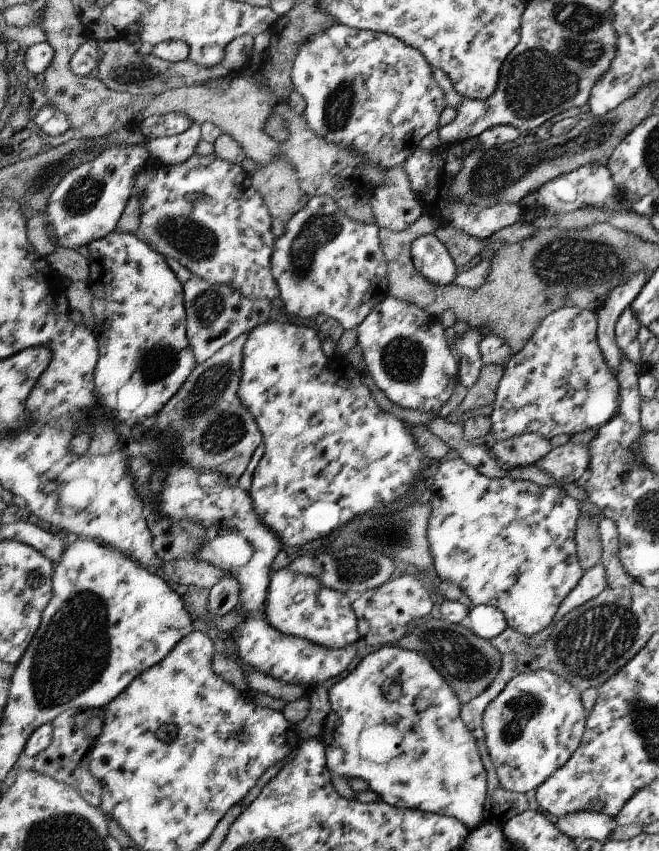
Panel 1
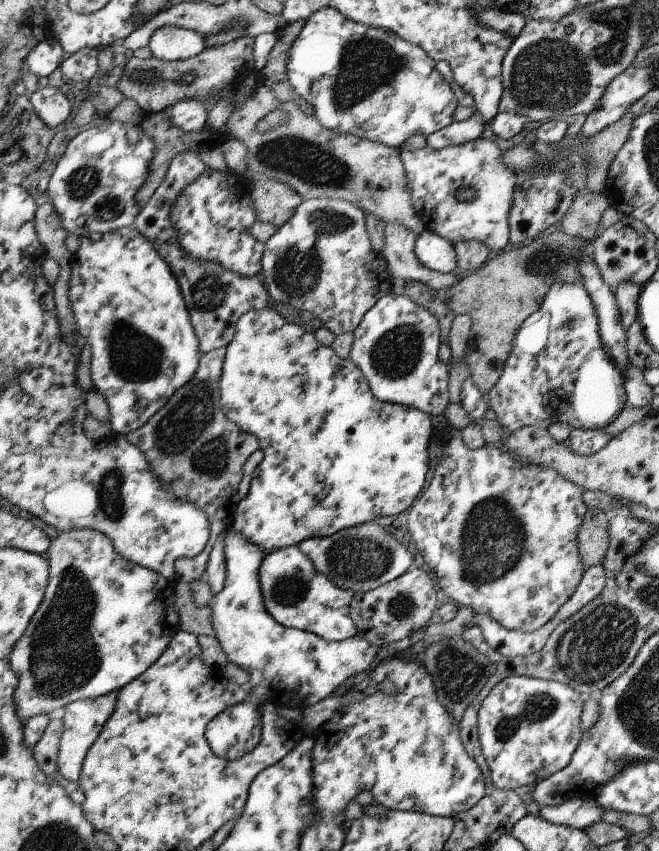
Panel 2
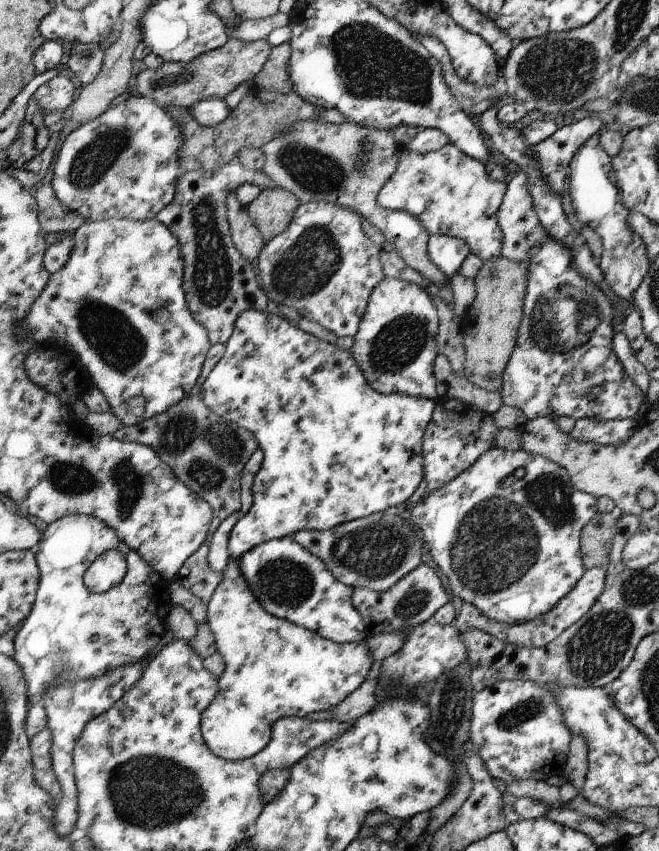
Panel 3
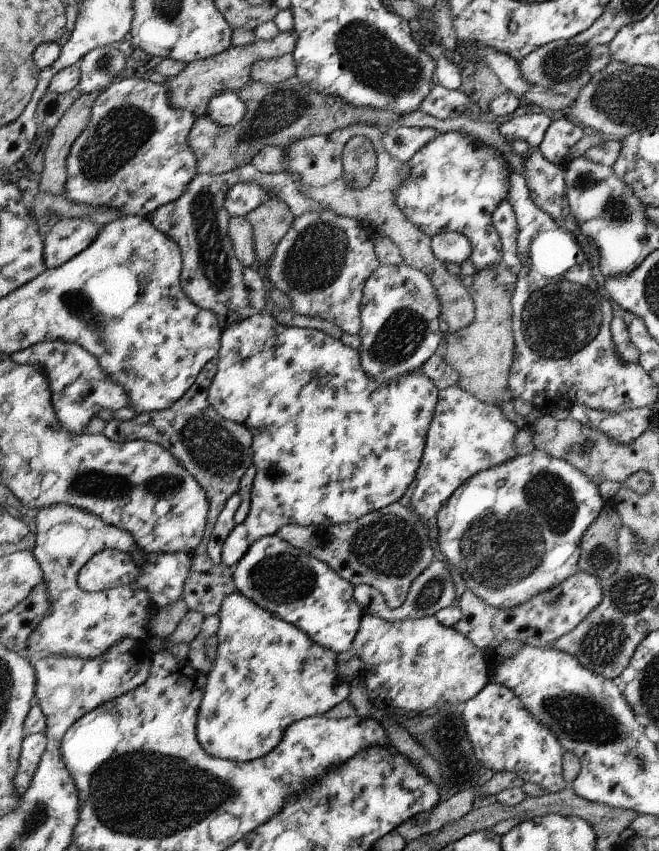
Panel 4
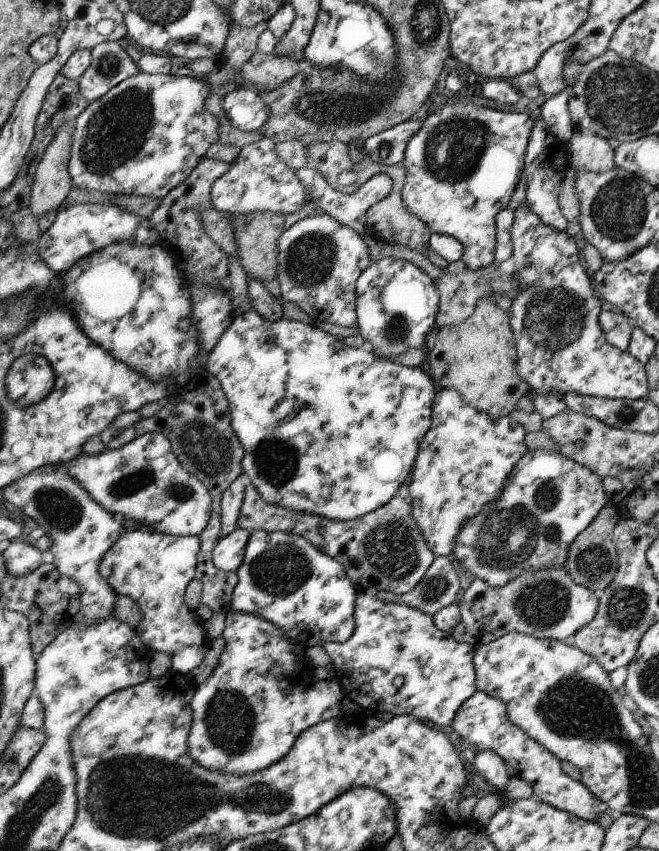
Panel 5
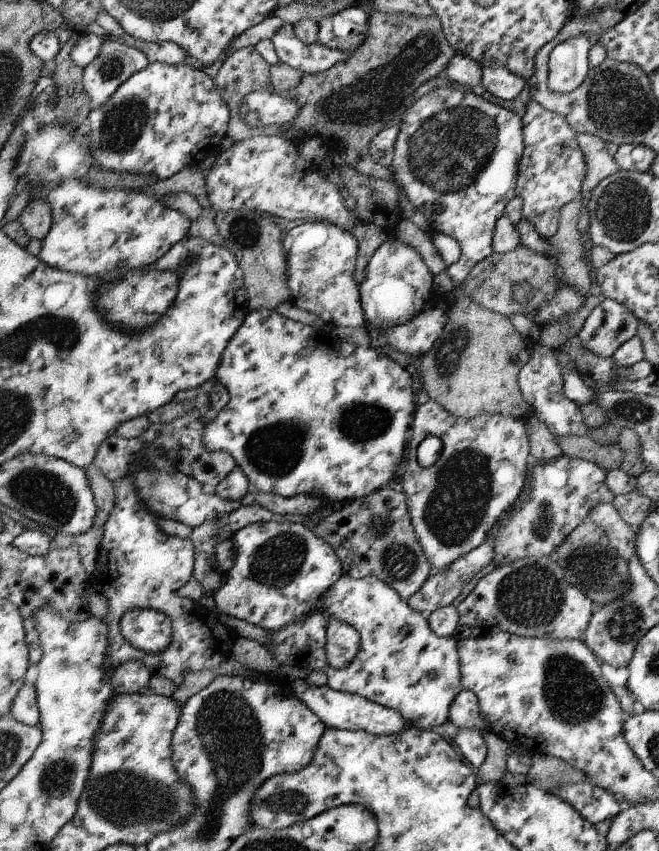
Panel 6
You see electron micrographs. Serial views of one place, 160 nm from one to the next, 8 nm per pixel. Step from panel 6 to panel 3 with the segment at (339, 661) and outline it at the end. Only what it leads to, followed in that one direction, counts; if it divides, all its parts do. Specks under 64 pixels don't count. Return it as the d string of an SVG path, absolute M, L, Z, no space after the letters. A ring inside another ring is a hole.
M292 536L266 541L241 557L241 570L261 605L279 619L317 631L337 643L364 641L365 621L353 605L353 587L339 580L325 562Z

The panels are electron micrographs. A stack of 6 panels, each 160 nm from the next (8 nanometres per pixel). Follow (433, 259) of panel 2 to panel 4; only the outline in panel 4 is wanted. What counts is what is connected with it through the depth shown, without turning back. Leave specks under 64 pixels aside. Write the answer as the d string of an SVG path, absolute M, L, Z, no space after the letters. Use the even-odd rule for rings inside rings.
M447 231L432 238L433 254L442 262L461 265L471 254L470 242L460 233Z

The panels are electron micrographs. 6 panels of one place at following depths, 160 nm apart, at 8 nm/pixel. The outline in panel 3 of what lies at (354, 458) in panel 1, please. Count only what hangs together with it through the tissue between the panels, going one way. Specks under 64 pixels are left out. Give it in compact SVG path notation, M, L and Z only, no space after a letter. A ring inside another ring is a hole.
M246 309L237 318L236 328L232 336L226 342L226 350L216 368L209 374L205 381L202 398L214 411L214 414L233 422L257 437L259 447L263 452L263 463L253 480L253 500L250 510L245 515L240 515L229 536L229 554L233 560L240 558L244 553L256 548L266 541L290 537L298 530L325 531L334 529L338 525L369 517L374 513L384 513L388 508L396 508L404 504L414 490L422 482L422 436L433 418L434 400L408 395L383 395L375 391L365 378L360 364L353 357L352 350L342 350L337 344L327 343L314 337L314 335L302 331L298 326L292 325L284 316L268 309Z

